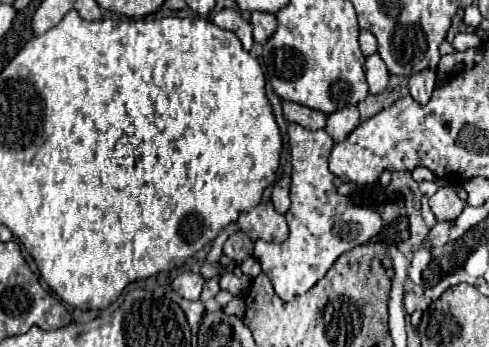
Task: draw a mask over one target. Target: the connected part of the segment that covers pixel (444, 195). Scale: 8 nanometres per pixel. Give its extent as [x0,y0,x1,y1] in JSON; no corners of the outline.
[430,186,464,220]

